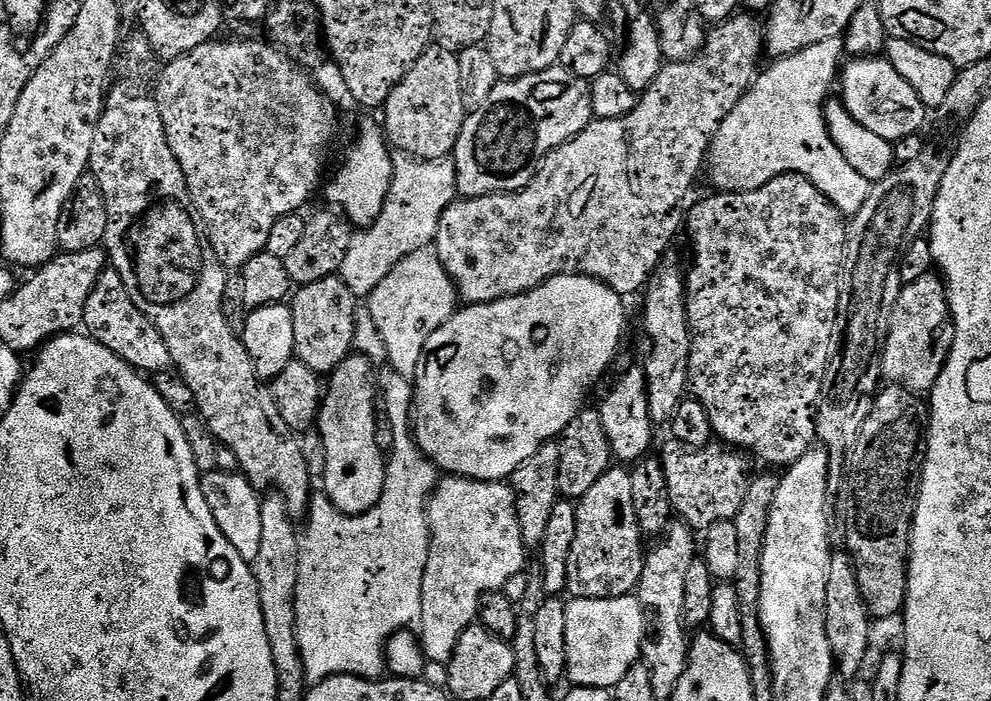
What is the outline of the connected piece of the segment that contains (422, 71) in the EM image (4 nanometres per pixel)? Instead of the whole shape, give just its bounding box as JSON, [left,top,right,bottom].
[382,46,466,160]

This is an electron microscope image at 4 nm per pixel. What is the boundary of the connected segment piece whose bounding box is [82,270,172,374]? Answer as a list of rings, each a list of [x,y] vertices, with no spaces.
[[[105,270],[100,273],[96,285],[86,298],[82,328],[93,340],[98,341],[118,358],[125,360],[130,367],[141,374],[163,372],[171,365],[172,359],[166,350],[162,334],[152,325],[150,318],[146,318],[142,310],[134,306],[117,272]]]

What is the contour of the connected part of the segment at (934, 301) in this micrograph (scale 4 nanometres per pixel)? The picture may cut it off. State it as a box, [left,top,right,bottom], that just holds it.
[878,274,952,394]

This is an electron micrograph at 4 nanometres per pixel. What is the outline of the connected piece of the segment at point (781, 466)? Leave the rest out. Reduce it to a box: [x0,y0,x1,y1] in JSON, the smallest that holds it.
[685,174,848,470]

